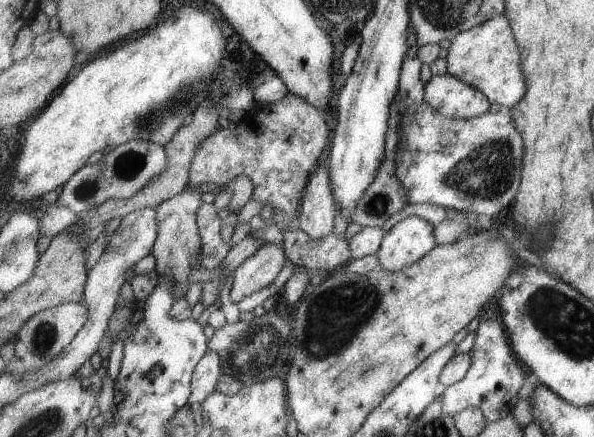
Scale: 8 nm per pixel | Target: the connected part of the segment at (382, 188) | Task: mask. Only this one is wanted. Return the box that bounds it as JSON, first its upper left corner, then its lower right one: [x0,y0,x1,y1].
[349,147,408,228]

